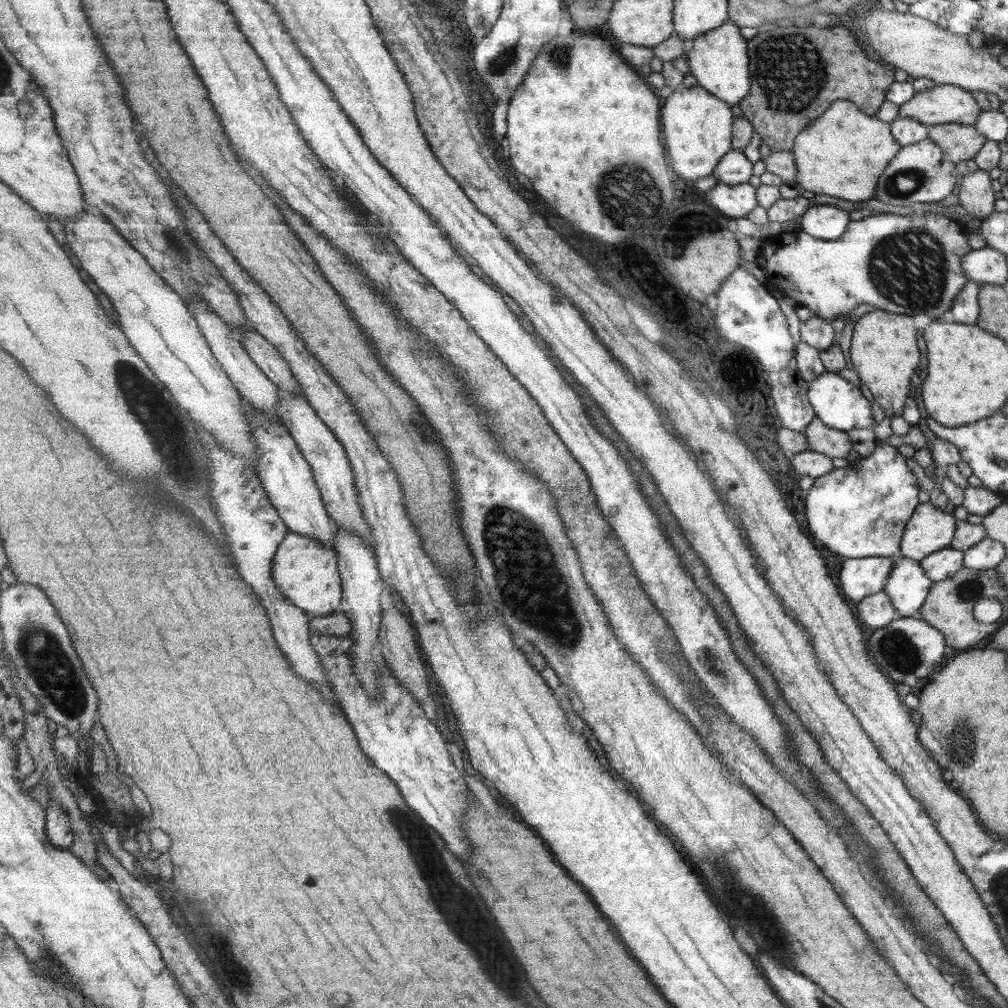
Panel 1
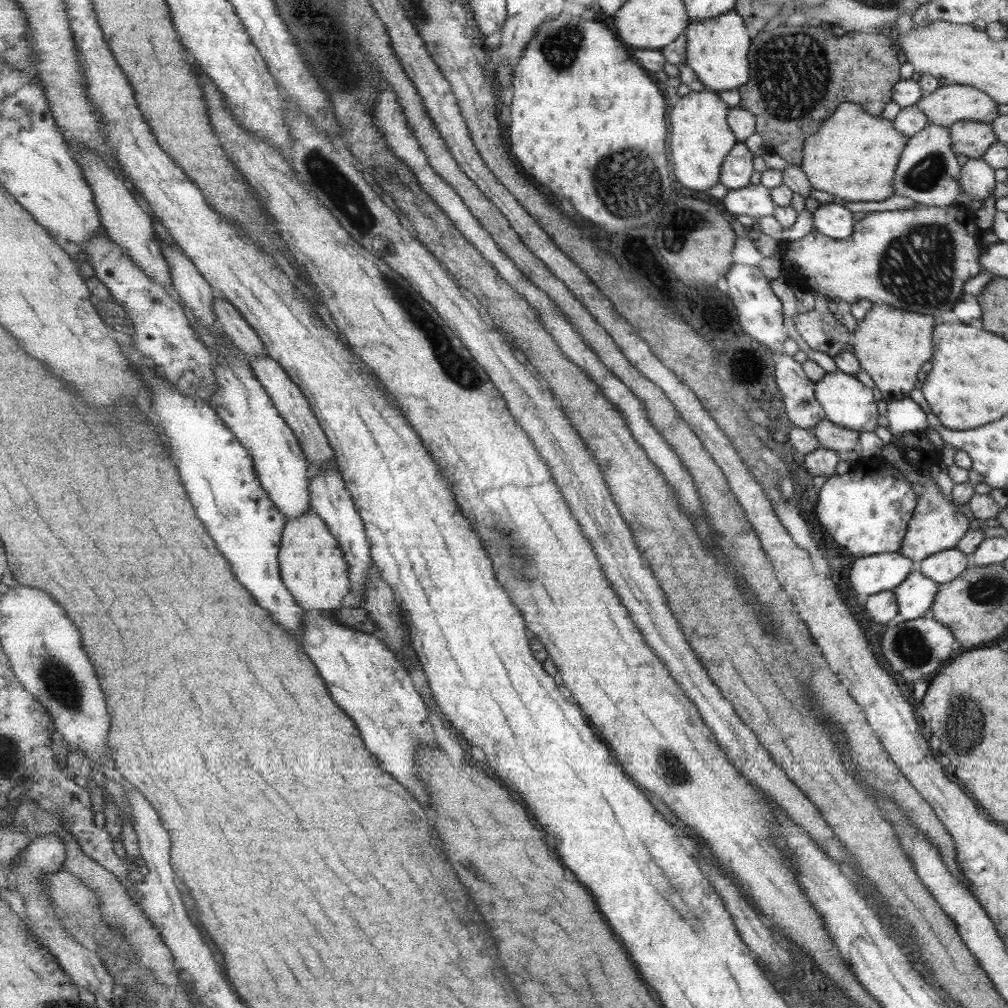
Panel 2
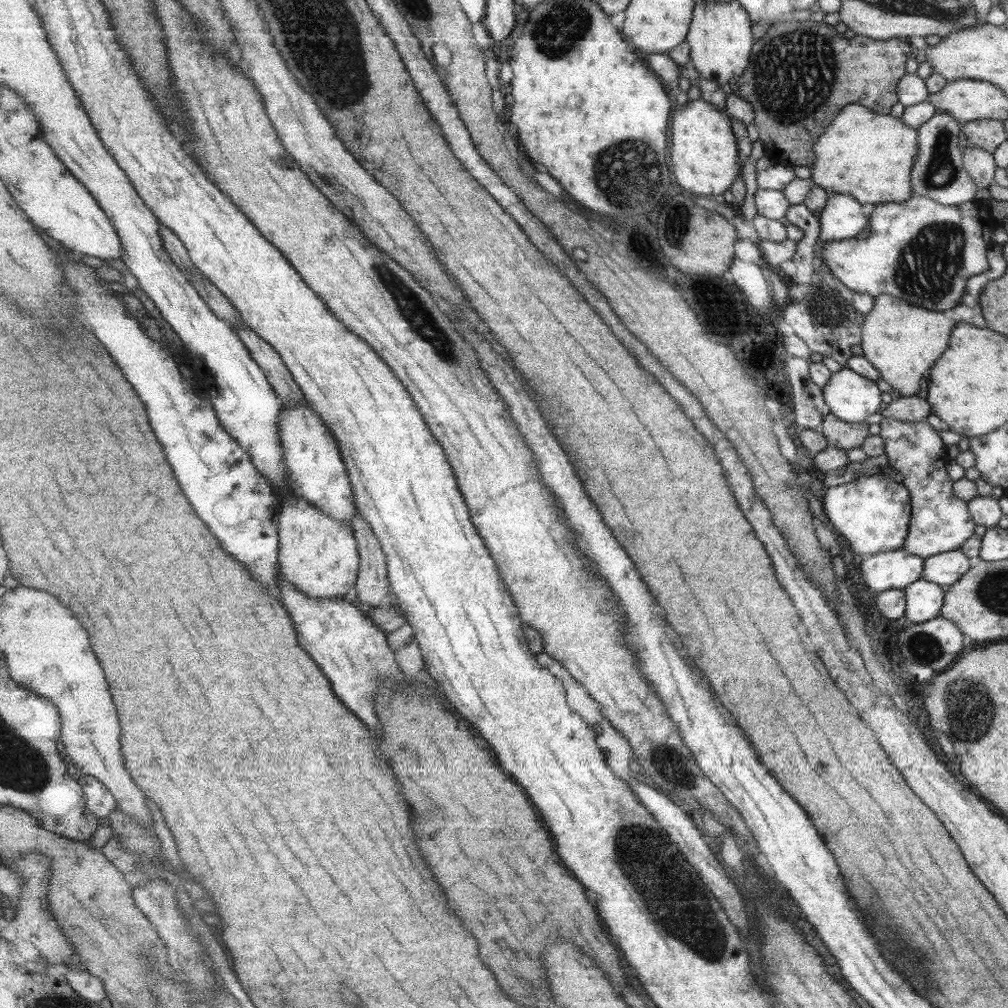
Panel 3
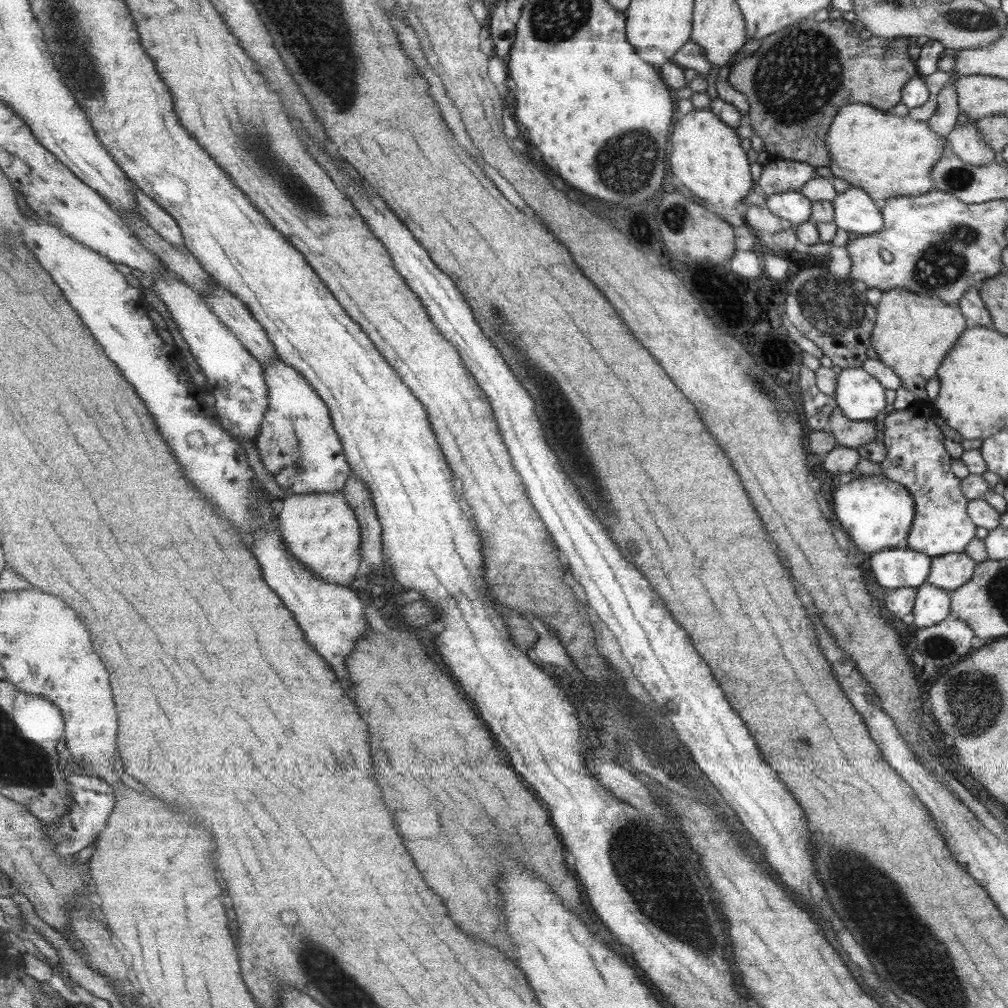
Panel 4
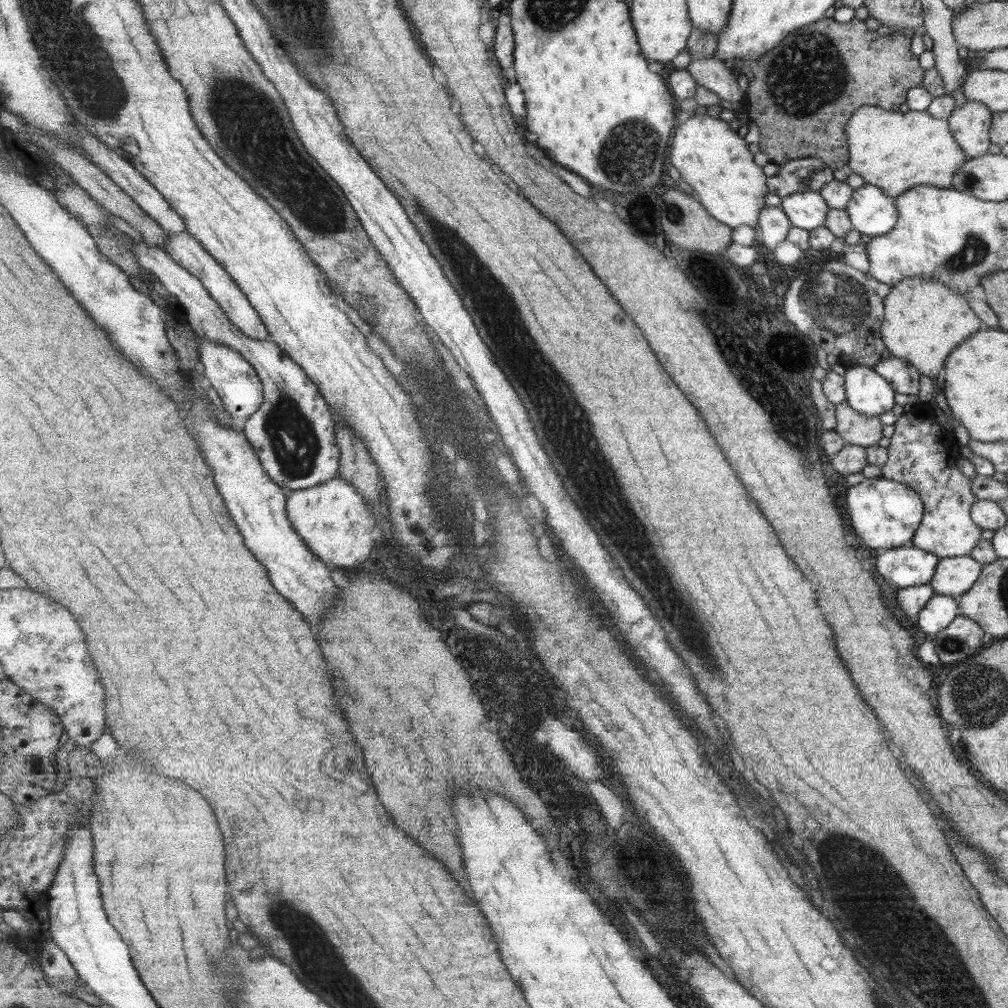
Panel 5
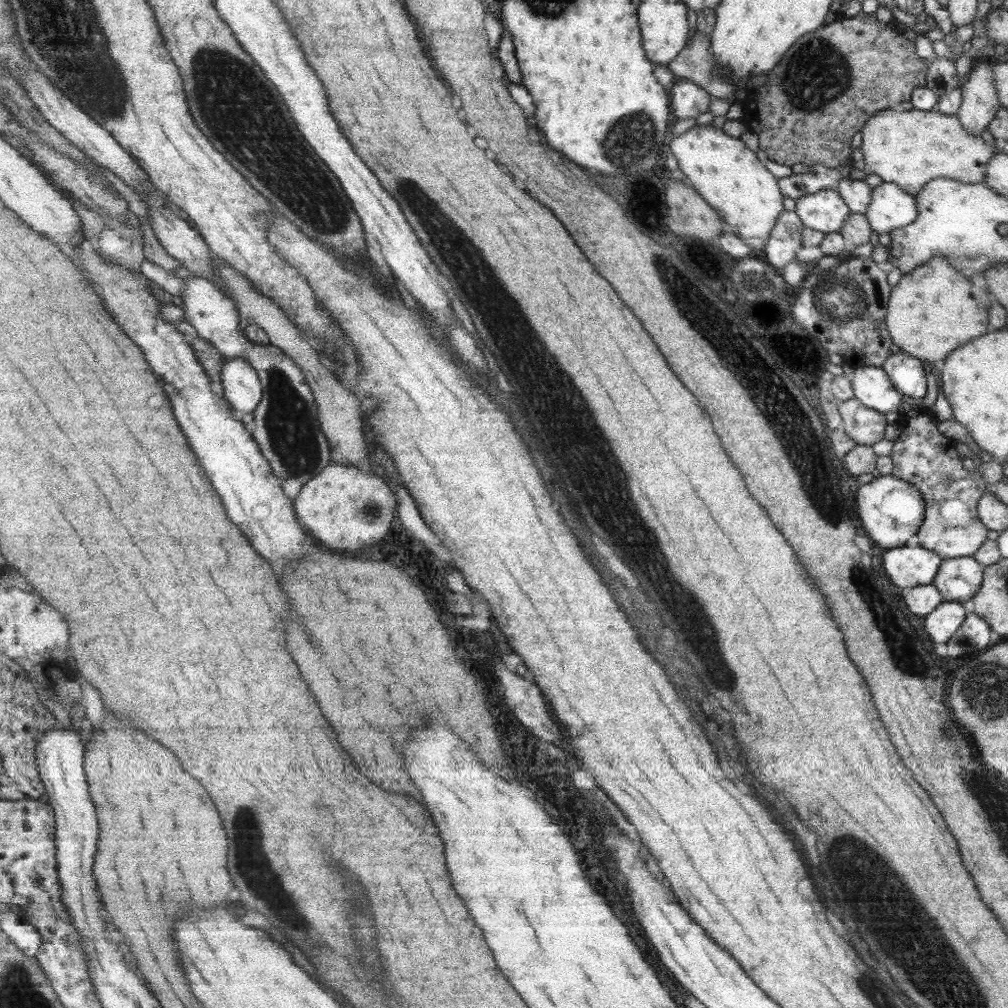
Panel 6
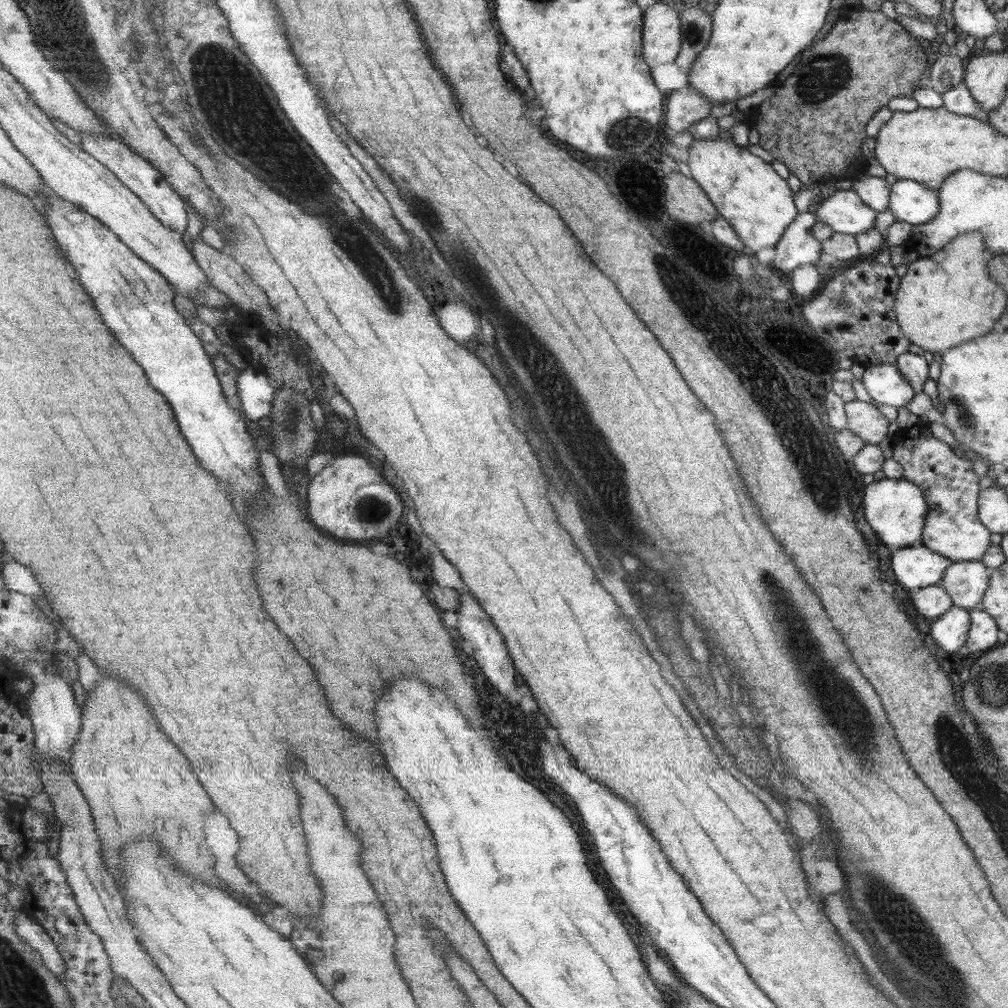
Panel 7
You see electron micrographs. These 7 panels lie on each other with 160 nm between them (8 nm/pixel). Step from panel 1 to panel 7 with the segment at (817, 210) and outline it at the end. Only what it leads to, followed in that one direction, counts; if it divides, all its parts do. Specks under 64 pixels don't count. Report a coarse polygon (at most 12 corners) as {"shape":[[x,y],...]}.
{"shape":[[915,180],[888,186],[895,220],[915,226],[932,219],[933,189]]}

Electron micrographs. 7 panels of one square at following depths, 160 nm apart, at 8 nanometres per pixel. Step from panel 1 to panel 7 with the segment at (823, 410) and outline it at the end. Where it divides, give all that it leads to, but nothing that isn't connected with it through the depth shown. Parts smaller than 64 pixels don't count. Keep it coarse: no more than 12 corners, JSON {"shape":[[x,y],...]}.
{"shape":[[894,364],[864,367],[871,400],[893,408],[914,395]]}

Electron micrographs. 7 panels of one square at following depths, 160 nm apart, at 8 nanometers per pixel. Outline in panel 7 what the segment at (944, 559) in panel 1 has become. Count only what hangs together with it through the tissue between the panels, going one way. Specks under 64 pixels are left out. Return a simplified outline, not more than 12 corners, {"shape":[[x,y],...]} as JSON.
{"shape":[[981,561],[949,563],[940,587],[951,605],[979,606],[990,570]]}

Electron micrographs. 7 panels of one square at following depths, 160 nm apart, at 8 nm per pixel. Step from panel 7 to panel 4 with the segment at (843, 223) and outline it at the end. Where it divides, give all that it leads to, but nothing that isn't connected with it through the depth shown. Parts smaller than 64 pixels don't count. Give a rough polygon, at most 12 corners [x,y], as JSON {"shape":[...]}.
{"shape":[[799,191],[764,198],[771,214],[801,224],[811,202]]}

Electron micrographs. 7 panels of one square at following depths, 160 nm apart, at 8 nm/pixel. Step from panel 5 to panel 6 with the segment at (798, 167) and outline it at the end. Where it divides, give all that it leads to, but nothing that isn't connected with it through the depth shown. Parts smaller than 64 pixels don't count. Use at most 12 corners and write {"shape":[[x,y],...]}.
{"shape":[[810,166],[779,179],[783,197],[836,190],[853,166]]}

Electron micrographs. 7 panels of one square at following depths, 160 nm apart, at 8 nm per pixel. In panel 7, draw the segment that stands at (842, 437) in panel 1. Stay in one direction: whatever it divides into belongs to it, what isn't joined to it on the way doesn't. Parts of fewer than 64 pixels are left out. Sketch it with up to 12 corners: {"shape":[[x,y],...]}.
{"shape":[[844,403],[846,428],[864,444],[887,434],[875,405]]}

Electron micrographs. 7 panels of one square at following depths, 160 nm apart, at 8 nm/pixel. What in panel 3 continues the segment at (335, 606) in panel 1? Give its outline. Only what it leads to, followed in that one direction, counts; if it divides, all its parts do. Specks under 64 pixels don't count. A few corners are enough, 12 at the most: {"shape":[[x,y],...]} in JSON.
{"shape":[[291,496],[280,574],[311,599],[347,596],[360,571],[351,522]]}

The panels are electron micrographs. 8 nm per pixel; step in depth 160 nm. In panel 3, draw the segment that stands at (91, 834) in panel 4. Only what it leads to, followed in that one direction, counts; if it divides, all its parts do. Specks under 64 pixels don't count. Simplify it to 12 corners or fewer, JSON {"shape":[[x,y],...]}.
{"shape":[[81,775],[89,810],[111,819],[113,793],[93,775]]}

